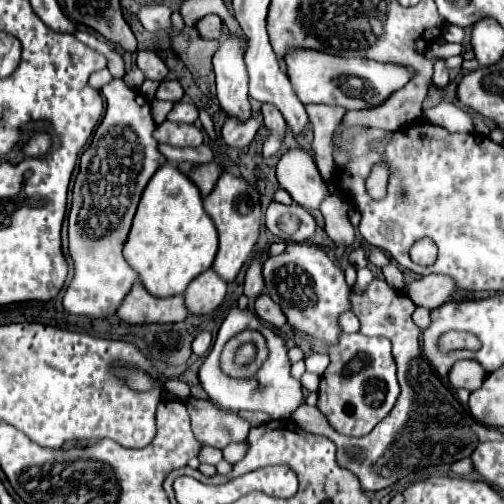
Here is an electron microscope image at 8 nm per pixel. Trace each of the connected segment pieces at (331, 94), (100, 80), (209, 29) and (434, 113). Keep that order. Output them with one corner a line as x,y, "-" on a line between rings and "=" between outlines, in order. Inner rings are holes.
291,49
283,57
287,65
287,77
297,99
303,105
329,103
343,105
347,109
367,109
383,103
393,91
411,81
411,73
403,65
377,63
371,59
345,59
315,49
=
103,69
103,71
95,71
91,77
89,77
89,85
95,87
95,89
101,89
105,83
109,83
113,77
109,73
109,69
=
207,15
207,17
199,19
195,27
203,39
219,39
219,35
223,31
223,23
217,15
=
441,101
439,105
427,109
425,113
425,119
429,123
435,123
435,125
443,125
445,129
449,129
451,133
473,133
473,125
471,125
471,119
467,117
467,113
463,113
461,107
449,103
449,101

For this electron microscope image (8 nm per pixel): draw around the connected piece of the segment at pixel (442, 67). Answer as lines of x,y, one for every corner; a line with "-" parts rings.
443,59
435,61
435,71
433,71
433,83
439,87
445,87
449,83
449,69

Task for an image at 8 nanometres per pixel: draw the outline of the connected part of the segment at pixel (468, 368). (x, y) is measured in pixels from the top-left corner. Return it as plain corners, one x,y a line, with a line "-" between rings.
471,359
457,361
449,371
451,385
453,387
467,387
469,391
475,391
477,387
481,387
485,377
487,377
487,371
483,369
483,365
477,361
471,361

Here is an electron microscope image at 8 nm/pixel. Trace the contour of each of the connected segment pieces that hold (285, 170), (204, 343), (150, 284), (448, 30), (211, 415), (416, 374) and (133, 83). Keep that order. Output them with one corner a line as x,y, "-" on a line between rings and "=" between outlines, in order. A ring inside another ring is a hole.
289,149
277,163
277,181
293,197
295,203
307,209
319,209
329,189
313,161
313,155
305,149
=
201,331
197,337
195,337
195,341
193,341
193,353
197,355
197,357
201,357
201,355
205,355
207,353
207,349
211,347
211,333
209,331
=
165,163
143,191
123,255
155,297
171,297
183,293
199,273
213,265
217,241
217,229
203,209
201,191
173,163
=
447,25
447,27
443,29
443,39
449,41
449,43
463,43
465,31
463,31
463,29
457,29
457,27
453,27
453,25
=
187,399
187,409
191,415
191,427
195,437
215,449
225,449
229,443
239,443
247,439
251,425
235,413
217,409
211,401
=
377,277
363,295
351,293
351,303
353,313
359,317
361,334
381,335
393,343
393,357
397,361
397,377
401,385
395,409
369,435
359,439
337,433
317,407
309,407
305,403
291,415
291,419
309,433
329,437
337,445
339,465
355,473
365,491
385,489
423,467
443,463
451,465
469,457
483,441
503,441
503,433
499,429
477,423
469,411
463,415
463,407
457,397
439,381
429,361
421,355
421,331
411,319
415,305
405,293
391,289
385,279
=
135,67
135,69
131,69
131,71
123,77
123,81
125,81
129,87
139,89
139,87
143,85
143,81
145,81
145,75
143,75
143,71
139,71
139,69

